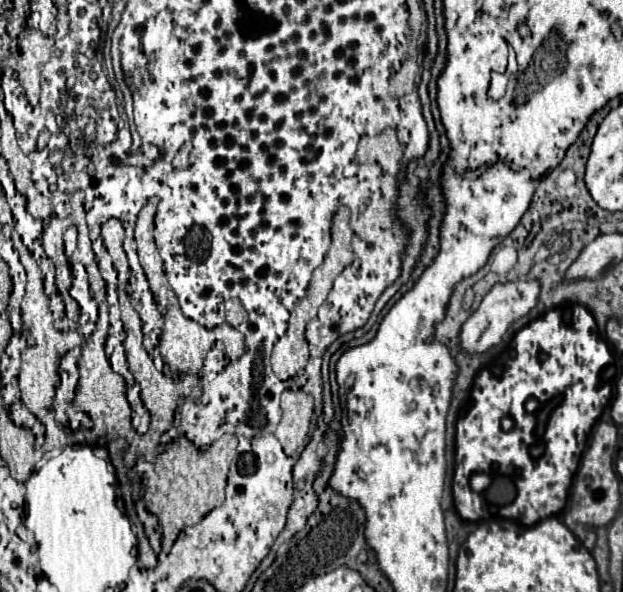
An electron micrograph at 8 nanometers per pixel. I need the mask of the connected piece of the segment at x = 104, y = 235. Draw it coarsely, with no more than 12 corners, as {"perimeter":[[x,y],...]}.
{"perimeter":[[109,219],[101,226],[101,238],[108,243],[122,243],[123,224]]}

